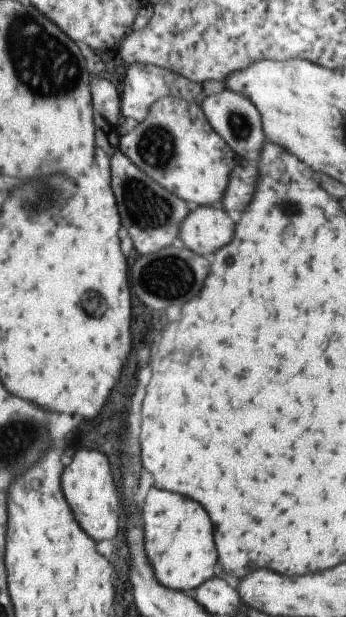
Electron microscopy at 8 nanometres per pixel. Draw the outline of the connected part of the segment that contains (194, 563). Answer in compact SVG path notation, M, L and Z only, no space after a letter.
M151 486L141 506L140 520L144 534L144 551L160 585L190 594L204 580L213 576L213 526L207 512L197 502Z

